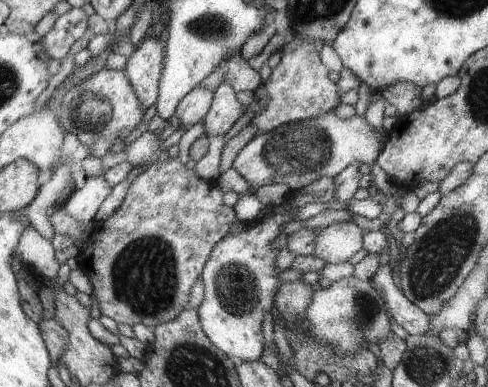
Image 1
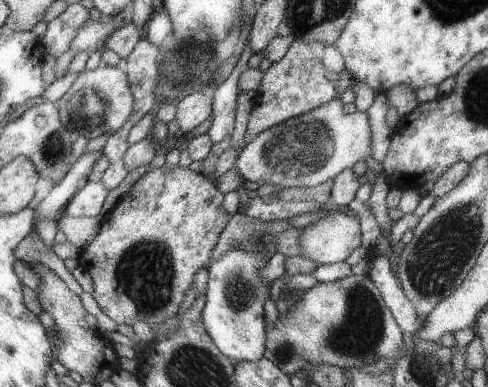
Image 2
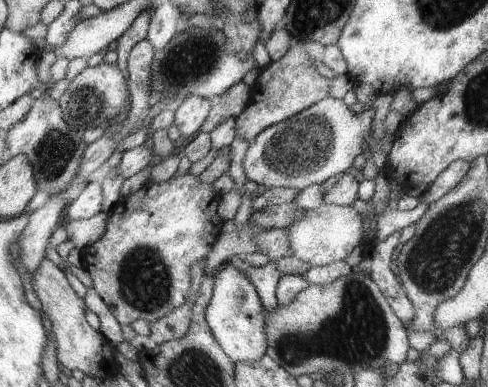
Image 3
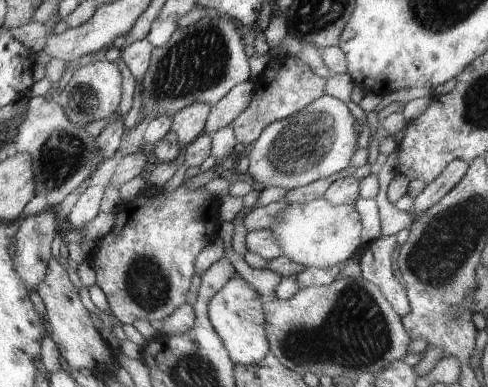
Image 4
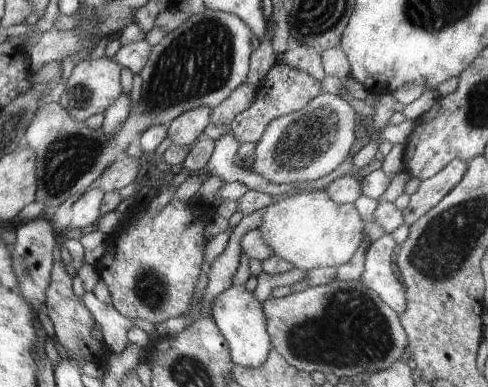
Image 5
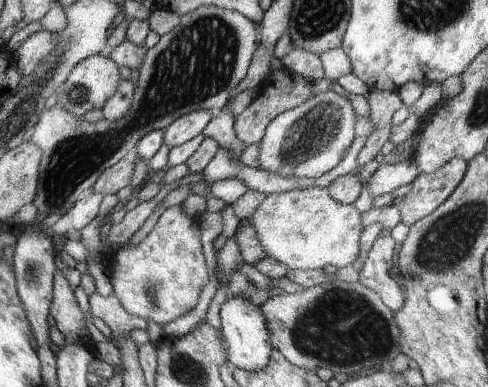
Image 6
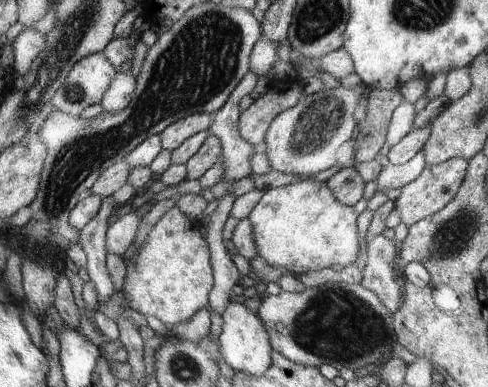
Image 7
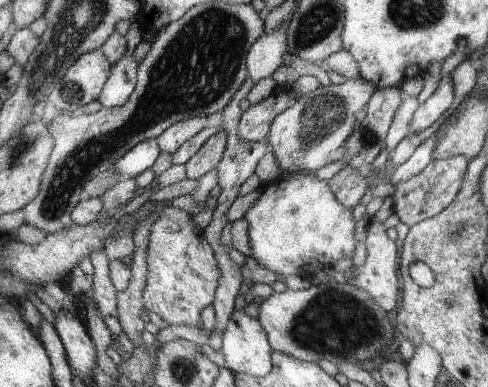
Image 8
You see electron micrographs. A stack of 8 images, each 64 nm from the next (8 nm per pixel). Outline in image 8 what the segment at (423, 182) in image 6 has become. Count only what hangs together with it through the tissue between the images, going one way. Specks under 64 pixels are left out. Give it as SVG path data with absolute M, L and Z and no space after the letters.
M467 156L431 160L419 174L415 174L409 180L399 182L395 186L395 192L389 198L389 212L397 214L399 222L403 222L409 228L427 220L427 218L435 218L441 210L445 210L455 200L455 196L463 184L463 176L467 174L469 162L471 160Z

